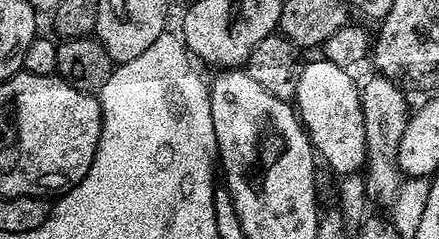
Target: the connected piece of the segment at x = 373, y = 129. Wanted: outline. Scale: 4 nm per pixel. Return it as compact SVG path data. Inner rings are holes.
M375 76L362 82L360 86L360 103L364 120L364 135L366 136L366 152L368 161L362 171L365 180L365 192L374 203L391 204L400 190L402 175L400 166L396 163L398 148L402 140L402 132L406 132L406 124L410 117L410 105L404 99L393 79Z

